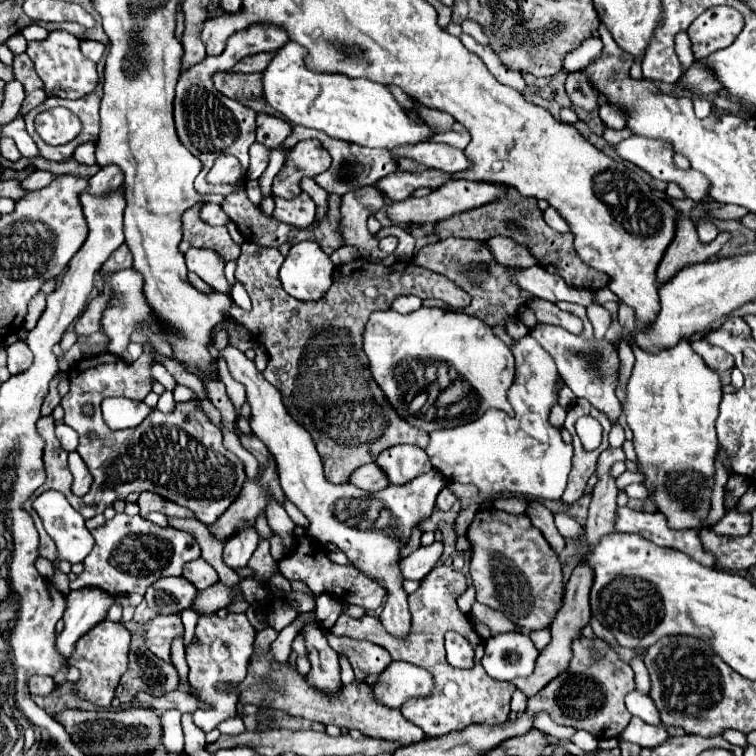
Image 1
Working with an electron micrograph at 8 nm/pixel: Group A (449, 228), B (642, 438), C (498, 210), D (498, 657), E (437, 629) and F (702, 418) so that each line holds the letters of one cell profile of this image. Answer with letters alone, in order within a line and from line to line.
A C
B F
D
E

